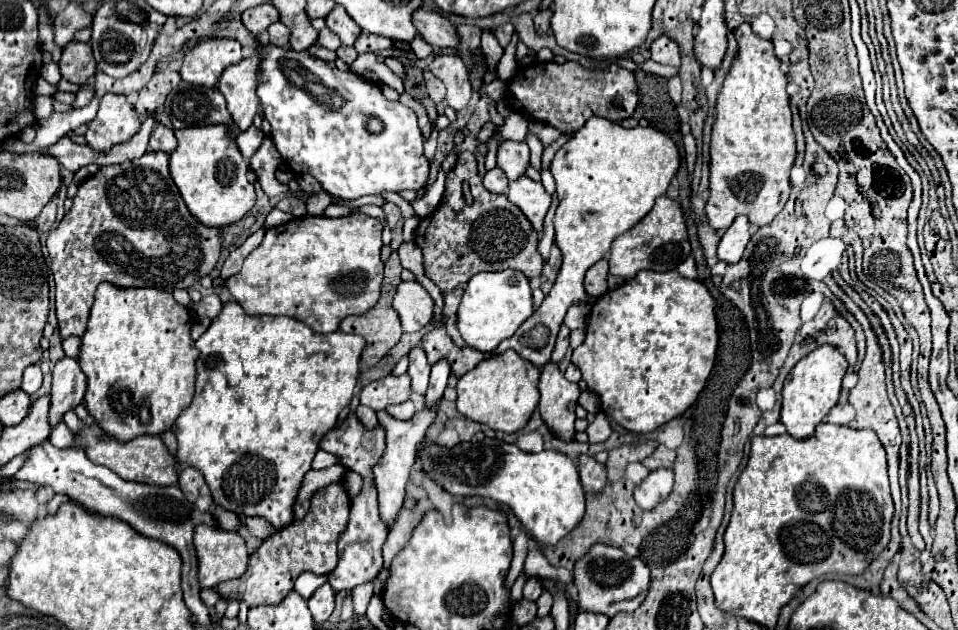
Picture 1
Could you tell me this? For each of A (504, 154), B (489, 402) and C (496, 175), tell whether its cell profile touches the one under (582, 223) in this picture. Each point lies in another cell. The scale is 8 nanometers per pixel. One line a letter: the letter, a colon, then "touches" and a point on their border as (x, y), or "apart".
A: apart
B: touches (528, 360)
C: apart

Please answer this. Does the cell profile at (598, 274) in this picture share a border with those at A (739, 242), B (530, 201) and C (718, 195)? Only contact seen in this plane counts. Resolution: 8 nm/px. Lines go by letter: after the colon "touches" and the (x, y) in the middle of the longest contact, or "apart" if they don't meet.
A: apart
B: apart
C: apart

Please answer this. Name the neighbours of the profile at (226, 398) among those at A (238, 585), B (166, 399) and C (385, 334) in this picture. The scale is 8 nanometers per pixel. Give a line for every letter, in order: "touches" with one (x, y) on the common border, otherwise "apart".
A: touches (285, 525)
B: touches (194, 384)
C: touches (358, 335)

